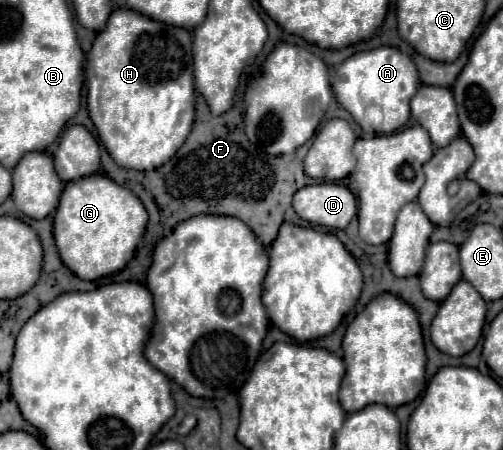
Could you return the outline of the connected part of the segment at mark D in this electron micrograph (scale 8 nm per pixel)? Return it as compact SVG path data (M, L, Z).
M317 183L295 193L293 209L307 223L345 229L357 213L357 199L345 185Z

